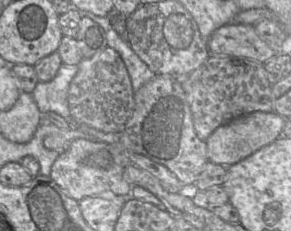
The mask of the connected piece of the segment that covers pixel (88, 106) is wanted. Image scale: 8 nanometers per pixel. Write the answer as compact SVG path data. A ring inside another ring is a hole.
M108 46L101 53L82 59L77 66L78 72L68 90L68 105L73 125L85 125L105 133L121 132L131 118L135 106L131 79L123 59L116 50Z

